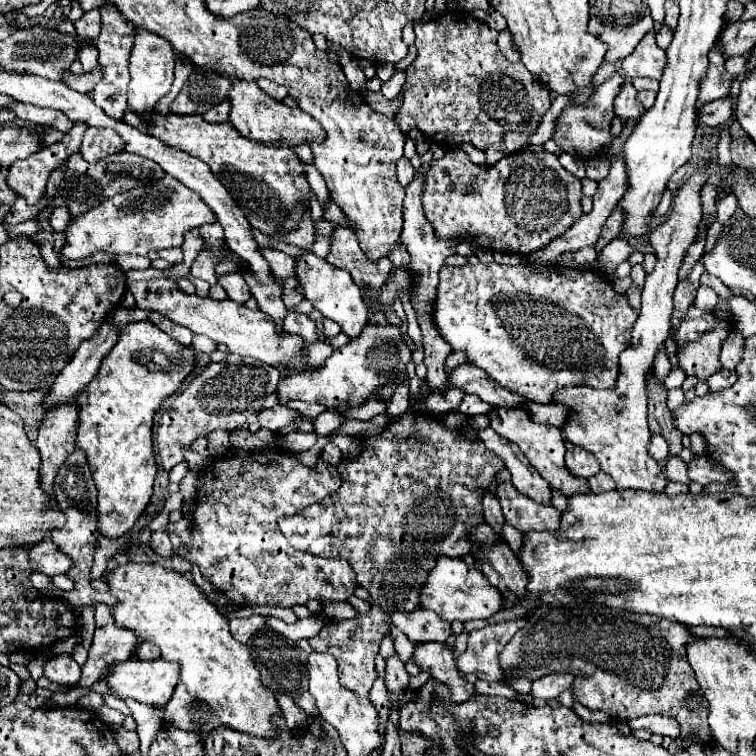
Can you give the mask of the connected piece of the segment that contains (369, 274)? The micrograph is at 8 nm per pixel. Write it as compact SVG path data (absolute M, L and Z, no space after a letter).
M339 226L335 228L333 236L335 240L331 244L331 254L325 260L335 268L347 270L359 288L379 290L389 278L391 268L393 268L389 258L381 258L381 262L377 264L369 262L365 254L361 254L359 240L349 228Z

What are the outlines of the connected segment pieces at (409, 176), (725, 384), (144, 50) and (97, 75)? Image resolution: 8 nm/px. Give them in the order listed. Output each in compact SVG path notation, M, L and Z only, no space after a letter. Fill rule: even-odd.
M401 158L397 162L397 180L399 180L399 184L405 188L413 180L413 176L415 176L415 168L411 166L411 162L407 158Z
M717 370L715 374L711 374L711 376L707 378L707 382L709 382L709 392L719 392L719 390L723 390L723 388L731 388L731 386L735 384L735 380L737 380L735 370Z
M135 28L135 42L131 48L131 58L129 58L129 72L131 72L129 110L133 110L141 118L149 116L155 104L171 90L173 68L175 68L175 52L169 46L169 42L149 30Z
M95 66L91 72L81 74L81 76L75 76L75 74L71 74L71 72L65 72L63 76L65 76L65 78L61 78L61 80L63 80L67 86L71 86L71 90L91 94L93 88L97 86L97 82L103 78L103 70L101 70L101 66Z

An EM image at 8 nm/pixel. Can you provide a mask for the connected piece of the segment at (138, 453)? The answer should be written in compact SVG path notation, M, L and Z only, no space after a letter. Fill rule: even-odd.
M149 320L131 322L121 326L121 334L113 350L103 358L97 376L76 396L79 403L79 432L77 446L87 454L87 462L97 488L97 528L107 538L121 538L133 528L137 518L149 504L153 494L153 480L157 474L157 462L153 452L151 428L153 414L163 402L181 386L181 382L193 374L197 366L197 352L193 346L183 346L169 334L161 332Z

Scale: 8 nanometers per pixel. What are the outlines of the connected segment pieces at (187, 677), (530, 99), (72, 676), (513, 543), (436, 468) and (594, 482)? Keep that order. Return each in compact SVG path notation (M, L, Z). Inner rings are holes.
M129 562L109 574L109 588L119 600L113 606L117 624L129 626L137 638L157 644L165 660L181 666L181 682L169 706L163 708L165 722L201 736L219 726L257 738L275 738L279 734L271 722L275 714L281 714L277 698L261 684L249 648L231 636L229 620L193 582L159 564Z
M447 12L441 16L433 16L425 24L415 26L415 46L417 46L417 58L407 68L407 82L401 92L401 106L397 108L395 122L399 124L403 134L409 134L411 130L423 132L427 138L445 142L449 148L457 148L461 144L473 144L481 152L485 152L485 164L483 166L495 166L501 158L521 152L531 136L537 132L537 126L541 124L543 114L549 110L551 100L549 92L541 90L537 78L533 74L525 72L523 66L511 64L505 60L505 56L497 48L497 34L491 30L485 22L475 20L467 12Z
M69 654L55 656L45 664L45 676L61 686L77 686L81 678L81 666Z
M507 522L507 524L505 524L505 530L503 530L503 538L509 542L509 546L511 546L511 550L515 552L515 556L519 556L521 548L523 548L523 534L517 532L517 530L513 530L513 528L509 526L509 522Z
M407 408L379 434L365 436L361 444L363 450L357 458L343 458L337 466L343 480L341 488L323 502L281 518L279 528L297 550L305 550L315 556L345 558L357 574L357 584L371 594L369 614L357 614L353 620L331 622L323 626L317 636L309 638L309 644L317 652L327 652L337 660L341 686L359 696L367 696L375 682L375 656L383 636L391 632L391 614L421 608L419 590L425 586L437 558L473 554L475 546L469 540L469 532L473 526L483 522L483 494L505 464L495 452L489 452L479 438L469 440L463 432L443 426L443 422L435 420L433 414L415 408Z
M597 472L593 478L589 478L589 484L591 484L591 490L597 494L607 492L607 490L615 490L613 478L609 478L609 474L605 474L605 472Z

